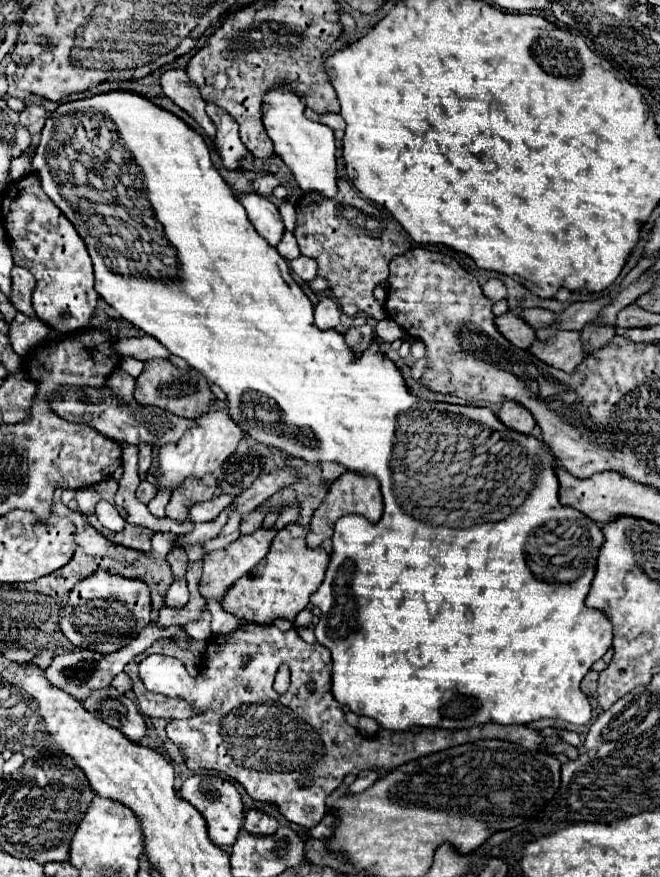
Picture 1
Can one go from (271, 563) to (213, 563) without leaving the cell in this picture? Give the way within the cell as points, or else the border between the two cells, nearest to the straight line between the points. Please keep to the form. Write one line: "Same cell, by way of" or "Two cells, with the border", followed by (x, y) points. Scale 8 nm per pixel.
Two cells, with the border (220, 602), (224, 599), (227, 591), (242, 576), (253, 570), (260, 563), (260, 560), (268, 554), (270, 544), (277, 534), (276, 530)

